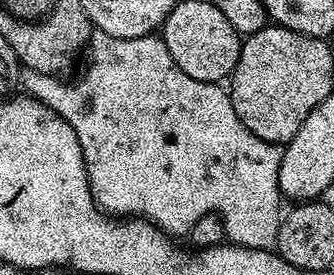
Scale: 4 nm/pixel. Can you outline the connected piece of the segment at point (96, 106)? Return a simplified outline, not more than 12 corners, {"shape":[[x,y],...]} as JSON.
{"shape":[[89,35],[20,89],[79,136],[93,200],[273,250],[282,147],[165,39]]}

